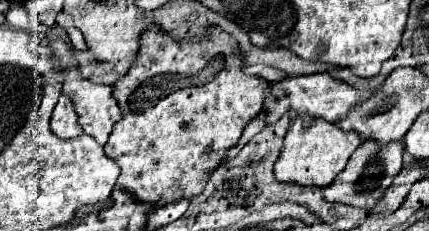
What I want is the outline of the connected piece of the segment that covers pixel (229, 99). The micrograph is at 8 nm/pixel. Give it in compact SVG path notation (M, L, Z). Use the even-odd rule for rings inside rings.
M148 25L138 39L138 51L130 61L128 73L112 85L112 97L120 107L122 119L114 125L104 151L120 167L116 187L128 191L140 203L156 207L200 195L212 171L240 141L244 127L260 113L270 85L258 75L244 73L244 55L236 39L216 25L206 27L204 35L196 39L176 39L162 27Z

